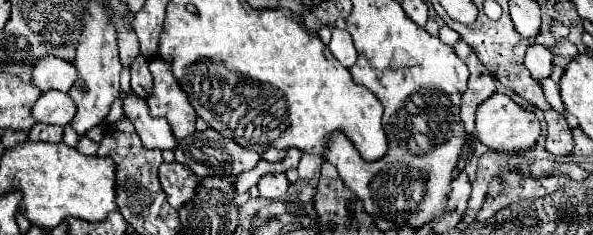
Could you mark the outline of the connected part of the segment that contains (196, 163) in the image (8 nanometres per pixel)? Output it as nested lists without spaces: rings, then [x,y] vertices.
[[[208,129],[208,131],[196,131],[194,135],[178,141],[178,147],[174,151],[176,161],[190,167],[198,177],[210,177],[210,175],[228,175],[228,177],[236,177],[244,171],[250,171],[256,167],[256,163],[260,161],[260,155],[256,151],[250,149],[242,149],[238,143],[234,143],[232,139],[222,137],[218,131]]]

